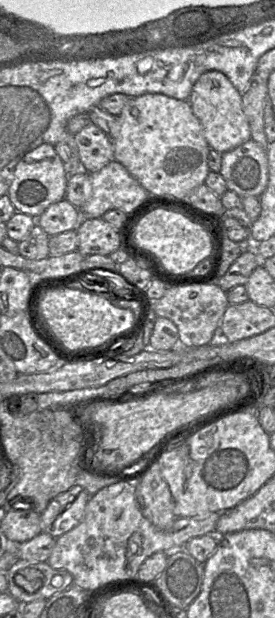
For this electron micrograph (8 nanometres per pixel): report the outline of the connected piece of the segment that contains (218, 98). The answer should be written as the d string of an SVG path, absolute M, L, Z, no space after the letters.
M211 70L203 73L194 84L188 102L203 127L210 149L225 153L251 139L249 122L243 111L242 95L222 72Z

